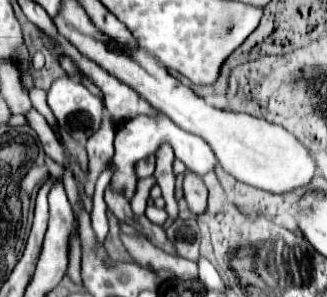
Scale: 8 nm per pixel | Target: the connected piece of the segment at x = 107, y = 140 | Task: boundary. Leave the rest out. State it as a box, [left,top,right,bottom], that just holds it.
[85,116,115,194]

